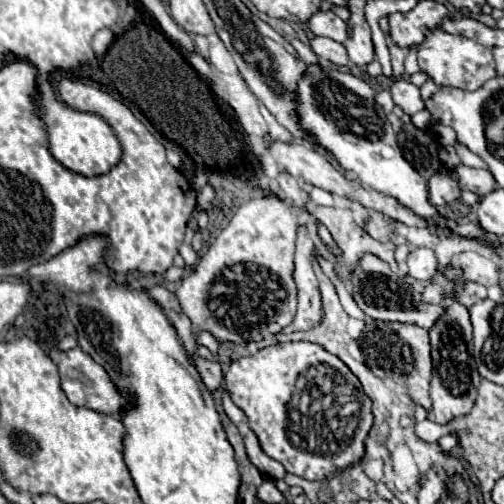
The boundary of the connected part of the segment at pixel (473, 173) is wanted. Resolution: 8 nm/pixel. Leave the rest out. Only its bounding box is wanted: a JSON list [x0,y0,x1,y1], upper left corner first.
[453,165,495,197]

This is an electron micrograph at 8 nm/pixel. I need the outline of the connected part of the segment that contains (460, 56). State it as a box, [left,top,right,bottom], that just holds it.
[417,27,495,91]

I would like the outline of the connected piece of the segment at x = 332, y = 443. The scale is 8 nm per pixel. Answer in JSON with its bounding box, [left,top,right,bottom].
[225,343,373,479]

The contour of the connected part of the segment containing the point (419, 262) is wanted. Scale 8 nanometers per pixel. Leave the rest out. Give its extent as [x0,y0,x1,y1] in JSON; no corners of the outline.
[407,249,437,281]

